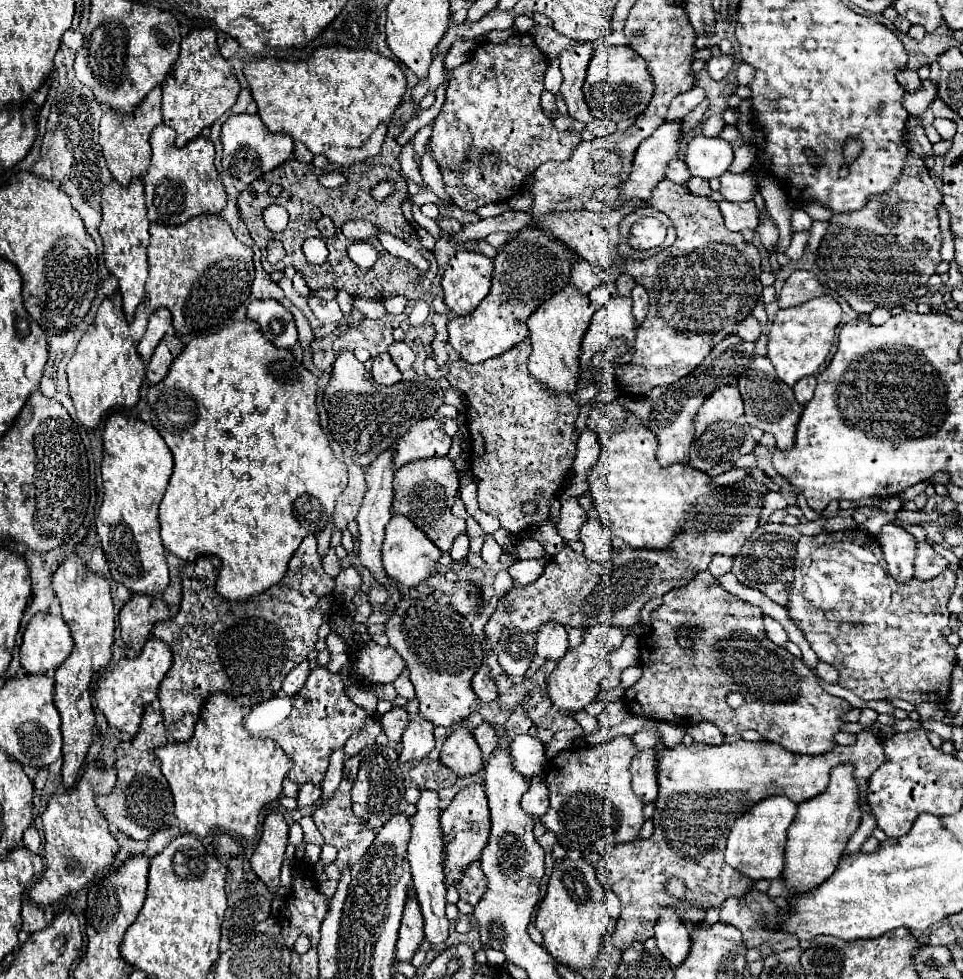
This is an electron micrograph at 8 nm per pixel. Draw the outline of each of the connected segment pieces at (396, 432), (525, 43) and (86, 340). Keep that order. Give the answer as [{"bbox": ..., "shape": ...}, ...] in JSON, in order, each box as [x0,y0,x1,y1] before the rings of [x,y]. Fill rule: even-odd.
[{"bbox":[323,351,443,467],"shape":[[[341,351],[333,363],[331,381],[323,393],[323,407],[329,413],[329,431],[341,445],[345,455],[351,455],[361,467],[369,467],[375,457],[395,445],[395,441],[415,425],[415,421],[433,417],[443,403],[439,383],[427,375],[411,375],[397,385],[379,387],[365,365],[349,351]]]},{"bbox":[429,33,581,211],"shape":[[[527,33],[513,35],[505,43],[481,43],[473,57],[449,73],[447,99],[439,117],[433,123],[429,147],[437,167],[443,175],[445,189],[453,203],[463,211],[475,211],[487,203],[503,203],[523,191],[525,179],[545,161],[569,161],[571,153],[581,143],[581,133],[557,131],[553,121],[543,113],[539,101],[543,93],[543,77],[547,71],[547,57]]]},{"bbox":[67,293,147,429],"shape":[[[115,293],[113,299],[105,299],[101,303],[95,323],[81,337],[67,365],[67,379],[69,395],[77,409],[77,419],[83,423],[85,429],[97,429],[109,409],[131,409],[139,403],[139,389],[145,379],[145,365],[135,349],[145,333],[147,319],[147,307],[141,305],[135,313],[135,319],[129,323],[121,309],[121,295]]]}]

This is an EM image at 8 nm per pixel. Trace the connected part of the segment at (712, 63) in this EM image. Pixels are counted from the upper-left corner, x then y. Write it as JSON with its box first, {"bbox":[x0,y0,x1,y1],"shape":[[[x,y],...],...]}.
{"bbox":[707,53,735,81],"shape":[[[719,53],[715,57],[709,59],[707,63],[707,71],[711,75],[711,79],[719,81],[719,79],[725,79],[729,75],[729,71],[733,69],[735,65],[735,57],[733,55],[725,55],[725,53]]]}

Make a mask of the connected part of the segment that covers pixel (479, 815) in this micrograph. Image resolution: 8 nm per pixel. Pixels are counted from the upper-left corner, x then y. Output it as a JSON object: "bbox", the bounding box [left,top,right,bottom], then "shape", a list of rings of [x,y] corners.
{"bbox":[441,783,489,883],"shape":[[[473,783],[465,789],[461,789],[451,805],[441,813],[441,827],[445,833],[445,841],[447,841],[447,861],[445,861],[445,883],[455,883],[463,869],[471,863],[471,861],[479,861],[481,857],[481,849],[485,847],[487,839],[489,839],[489,807],[487,807],[487,795],[483,785]]]}

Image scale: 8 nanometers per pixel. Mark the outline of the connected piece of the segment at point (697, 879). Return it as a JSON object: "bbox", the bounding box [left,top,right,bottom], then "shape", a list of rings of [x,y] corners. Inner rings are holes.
{"bbox":[595,731,885,949],"shape":[[[861,731],[855,745],[835,747],[833,751],[817,757],[789,753],[779,743],[771,743],[771,741],[751,743],[743,739],[729,745],[723,743],[717,747],[693,743],[691,747],[677,745],[675,749],[663,749],[659,753],[659,797],[655,801],[655,813],[653,813],[653,825],[655,825],[653,835],[649,839],[639,839],[637,843],[615,845],[607,849],[601,855],[601,859],[595,863],[595,873],[601,887],[605,891],[615,893],[623,901],[623,913],[619,915],[619,921],[613,933],[605,937],[605,943],[617,949],[629,949],[633,941],[641,941],[641,943],[647,941],[649,937],[653,937],[653,925],[643,925],[643,923],[655,921],[655,917],[659,915],[659,909],[673,907],[675,913],[679,913],[679,919],[683,919],[685,911],[693,907],[707,911],[711,907],[719,907],[729,897],[743,897],[747,889],[753,887],[753,881],[741,875],[739,871],[731,869],[723,859],[725,839],[737,817],[741,817],[755,803],[771,795],[785,795],[797,805],[803,803],[803,799],[817,797],[827,789],[831,769],[835,765],[845,765],[845,763],[853,765],[853,777],[859,785],[859,803],[867,805],[867,781],[871,773],[883,763],[883,759],[885,759],[883,741],[871,731]],[[673,875],[685,879],[687,883],[687,895],[683,901],[677,901],[665,893],[665,883]]]}

